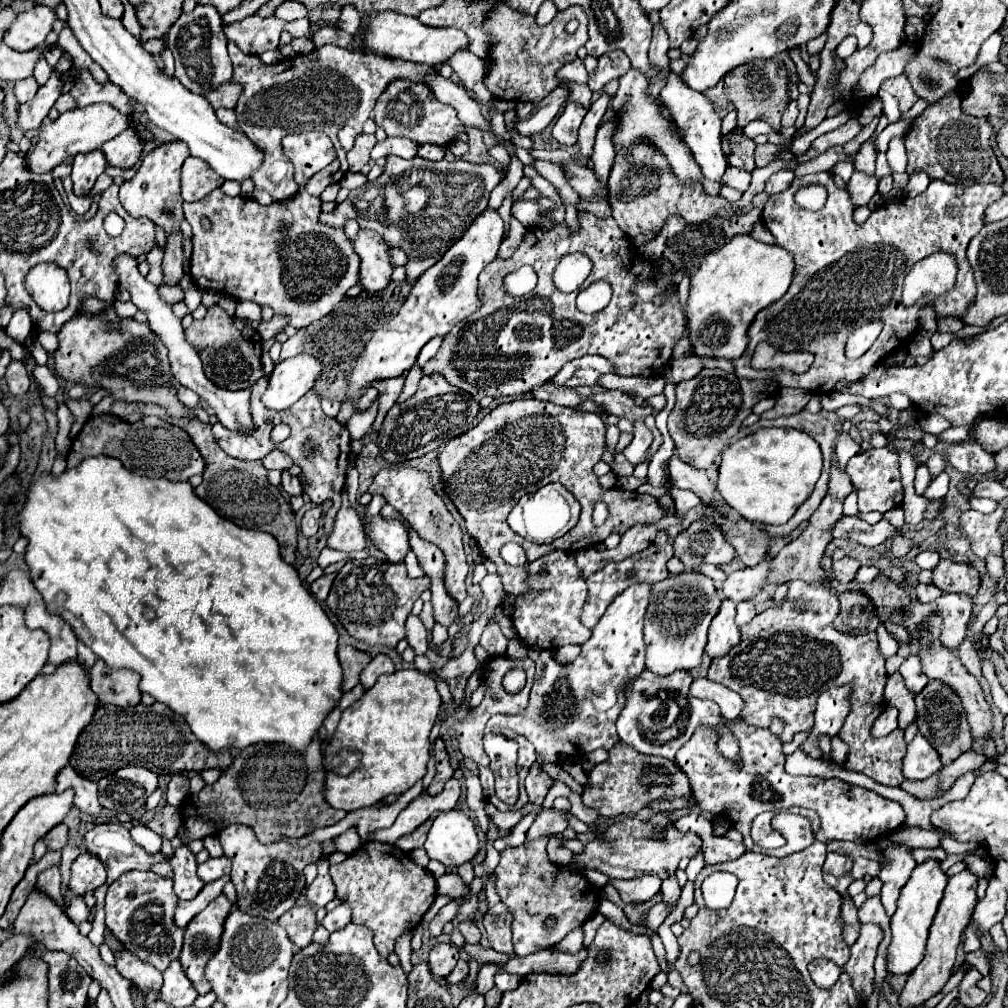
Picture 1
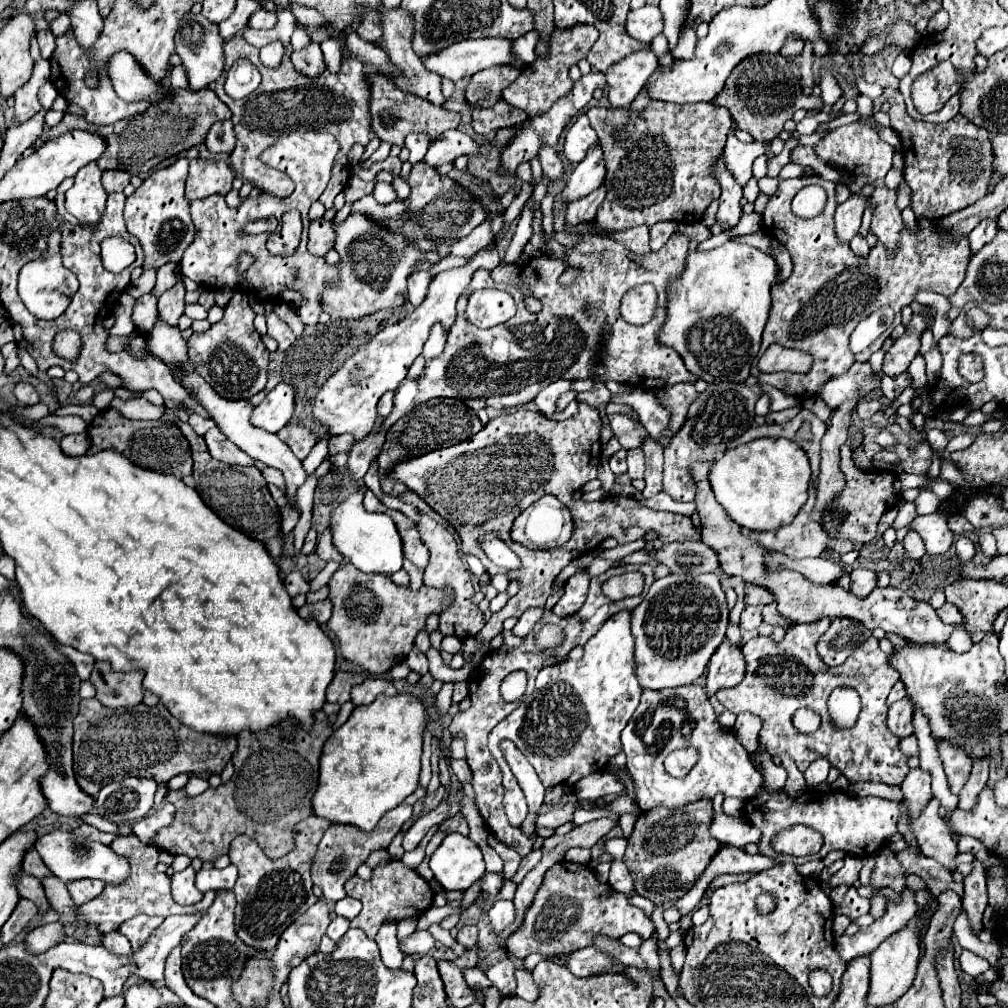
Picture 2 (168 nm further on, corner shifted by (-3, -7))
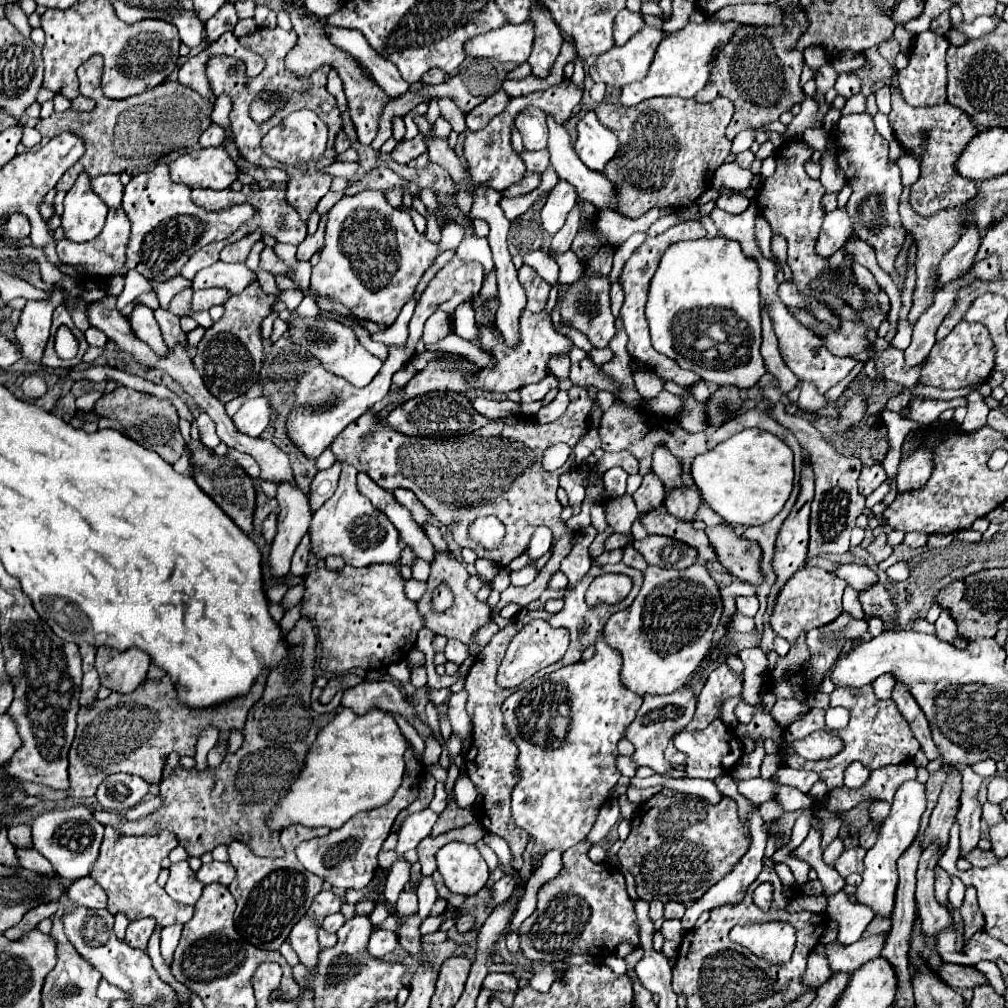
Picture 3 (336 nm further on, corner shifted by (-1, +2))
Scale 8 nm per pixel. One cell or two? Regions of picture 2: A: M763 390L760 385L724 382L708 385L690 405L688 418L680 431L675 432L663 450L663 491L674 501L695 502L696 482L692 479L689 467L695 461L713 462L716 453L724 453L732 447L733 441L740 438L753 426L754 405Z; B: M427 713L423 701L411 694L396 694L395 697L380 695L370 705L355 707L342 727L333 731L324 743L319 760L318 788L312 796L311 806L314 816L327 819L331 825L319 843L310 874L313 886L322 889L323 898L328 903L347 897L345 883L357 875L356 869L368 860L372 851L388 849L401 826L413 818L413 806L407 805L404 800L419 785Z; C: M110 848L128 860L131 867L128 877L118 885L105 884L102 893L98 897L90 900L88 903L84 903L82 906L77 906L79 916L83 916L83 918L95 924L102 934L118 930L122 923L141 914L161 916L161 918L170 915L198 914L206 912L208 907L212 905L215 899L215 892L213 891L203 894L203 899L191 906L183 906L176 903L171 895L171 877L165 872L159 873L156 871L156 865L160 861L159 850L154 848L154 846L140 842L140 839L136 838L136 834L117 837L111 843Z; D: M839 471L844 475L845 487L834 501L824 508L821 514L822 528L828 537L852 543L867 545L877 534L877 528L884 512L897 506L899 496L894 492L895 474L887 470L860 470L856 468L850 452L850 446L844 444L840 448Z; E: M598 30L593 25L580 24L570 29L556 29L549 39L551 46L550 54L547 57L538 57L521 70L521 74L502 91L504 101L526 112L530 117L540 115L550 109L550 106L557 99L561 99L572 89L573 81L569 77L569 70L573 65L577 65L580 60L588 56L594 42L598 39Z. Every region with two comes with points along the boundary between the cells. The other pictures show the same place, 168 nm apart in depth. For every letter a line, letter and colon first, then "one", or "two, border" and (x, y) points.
A: one
B: two, border (403, 802), (389, 810), (372, 830), (366, 831), (351, 824), (331, 824)
C: one
D: one
E: one

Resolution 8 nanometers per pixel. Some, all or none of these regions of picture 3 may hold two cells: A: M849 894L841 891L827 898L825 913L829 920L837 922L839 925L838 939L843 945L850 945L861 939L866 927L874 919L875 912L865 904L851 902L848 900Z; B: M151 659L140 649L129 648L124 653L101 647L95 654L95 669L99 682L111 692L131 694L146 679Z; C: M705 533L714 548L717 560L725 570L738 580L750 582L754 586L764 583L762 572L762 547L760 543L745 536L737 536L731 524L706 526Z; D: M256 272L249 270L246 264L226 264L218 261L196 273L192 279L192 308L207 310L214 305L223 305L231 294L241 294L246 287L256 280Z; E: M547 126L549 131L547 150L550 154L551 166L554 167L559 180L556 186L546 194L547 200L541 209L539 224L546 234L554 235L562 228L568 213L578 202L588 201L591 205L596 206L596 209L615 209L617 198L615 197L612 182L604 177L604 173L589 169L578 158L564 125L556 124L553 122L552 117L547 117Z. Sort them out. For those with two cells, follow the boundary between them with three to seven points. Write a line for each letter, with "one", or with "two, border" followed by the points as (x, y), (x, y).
A: one
B: one
C: one
D: two, border (195, 291), (217, 286), (223, 287), (231, 293)
E: two, border (559, 179), (565, 179), (576, 190), (580, 201)

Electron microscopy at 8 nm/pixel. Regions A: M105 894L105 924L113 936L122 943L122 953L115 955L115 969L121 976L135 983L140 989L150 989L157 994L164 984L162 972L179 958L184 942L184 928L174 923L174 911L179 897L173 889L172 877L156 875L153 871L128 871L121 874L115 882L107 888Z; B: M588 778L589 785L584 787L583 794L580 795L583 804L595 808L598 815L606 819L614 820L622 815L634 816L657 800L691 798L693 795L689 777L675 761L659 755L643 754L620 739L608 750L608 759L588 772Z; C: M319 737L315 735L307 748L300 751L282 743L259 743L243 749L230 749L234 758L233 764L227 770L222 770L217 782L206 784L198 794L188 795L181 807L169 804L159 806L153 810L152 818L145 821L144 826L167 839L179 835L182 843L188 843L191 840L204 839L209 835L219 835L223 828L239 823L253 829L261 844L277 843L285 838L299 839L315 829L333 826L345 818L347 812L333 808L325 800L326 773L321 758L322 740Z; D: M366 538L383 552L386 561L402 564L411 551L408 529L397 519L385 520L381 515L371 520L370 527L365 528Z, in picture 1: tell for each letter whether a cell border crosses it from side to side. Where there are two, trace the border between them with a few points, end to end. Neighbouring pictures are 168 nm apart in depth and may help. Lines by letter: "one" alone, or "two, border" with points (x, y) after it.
A: two, border (124, 949), (140, 959), (151, 963), (161, 972)
B: one
C: two, border (180, 807), (179, 811), (183, 822), (178, 834)
D: one

